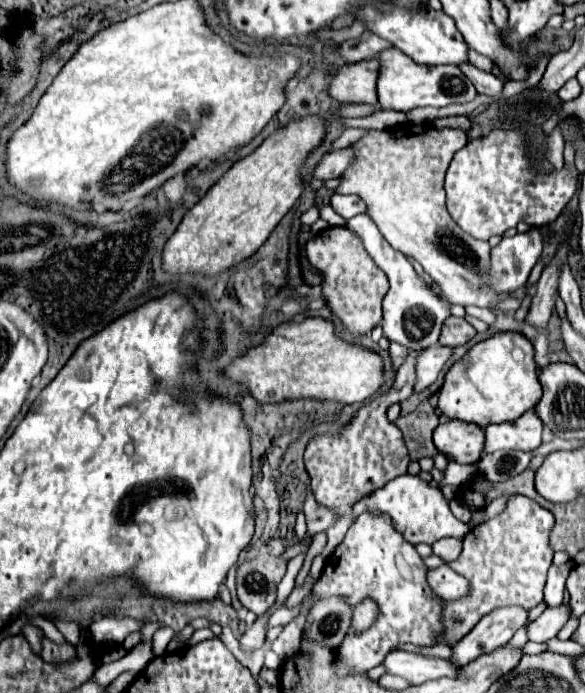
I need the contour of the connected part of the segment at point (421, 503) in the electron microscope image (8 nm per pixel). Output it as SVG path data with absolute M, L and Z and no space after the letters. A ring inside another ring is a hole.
M403 474L403 476L397 476L393 478L387 486L375 490L371 496L359 500L355 506L353 506L353 516L355 519L365 512L365 510L371 510L371 512L383 512L383 514L389 514L393 518L393 524L395 528L411 542L411 544L419 544L419 542L425 542L425 544L433 544L445 536L455 536L455 538L463 538L467 532L469 532L469 526L459 522L451 508L449 508L449 500L443 496L441 488L433 488L429 486L427 482L423 482L419 476L411 476L411 474Z

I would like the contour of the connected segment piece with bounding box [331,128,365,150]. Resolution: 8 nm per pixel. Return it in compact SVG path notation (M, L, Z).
M347 128L347 130L343 130L343 134L333 142L331 150L347 148L347 146L349 146L349 144L353 144L355 140L359 140L359 138L363 136L363 132L365 132L365 130L357 130L357 128Z

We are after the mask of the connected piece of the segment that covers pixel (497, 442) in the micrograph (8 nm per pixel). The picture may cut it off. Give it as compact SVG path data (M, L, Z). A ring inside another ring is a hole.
M533 410L525 412L513 422L489 424L485 428L485 454L497 450L525 450L531 452L541 446L543 422Z

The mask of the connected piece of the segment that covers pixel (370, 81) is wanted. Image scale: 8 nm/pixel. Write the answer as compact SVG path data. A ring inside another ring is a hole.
M363 60L345 64L337 70L329 84L329 96L341 104L375 104L375 76L379 70L377 60Z

